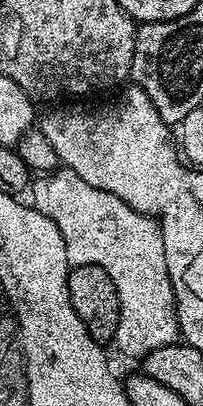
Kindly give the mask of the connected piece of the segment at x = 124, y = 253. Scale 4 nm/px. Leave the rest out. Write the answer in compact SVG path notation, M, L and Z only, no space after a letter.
M64 167L38 176L32 182L32 193L33 208L47 215L47 219L51 219L55 227L59 227L59 235L63 235L63 243L67 247L70 266L94 265L103 267L103 271L111 275L111 283L115 283L115 291L119 295L119 327L113 336L115 345L127 356L143 359L159 347L178 344L181 328L177 322L177 300L173 294L171 279L167 275L160 224L146 213L135 211L127 203L123 203L123 199L107 191L99 191L99 187L91 187L91 183L83 183L79 175Z

